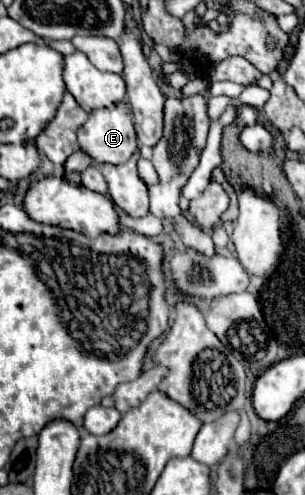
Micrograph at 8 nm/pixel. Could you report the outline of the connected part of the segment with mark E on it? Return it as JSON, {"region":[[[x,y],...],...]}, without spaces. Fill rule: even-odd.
{"region":[[[118,103],[112,109],[98,109],[90,113],[88,121],[78,129],[78,149],[84,151],[94,165],[126,163],[136,151],[136,133],[130,117],[130,109],[126,103]]]}

